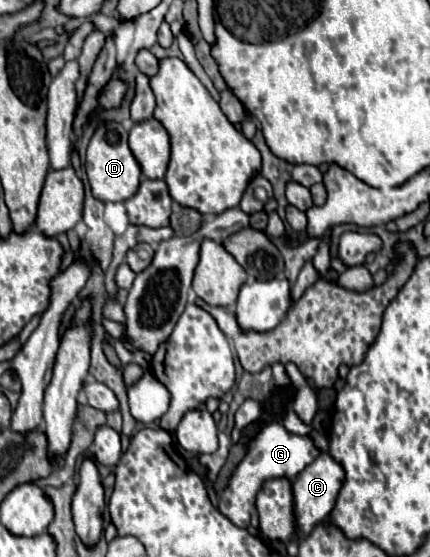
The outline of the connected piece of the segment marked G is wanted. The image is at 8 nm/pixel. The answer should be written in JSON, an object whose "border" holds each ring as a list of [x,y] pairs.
{"border":[[[266,421],[266,425],[262,425],[262,429],[252,437],[246,457],[240,461],[240,465],[232,473],[228,487],[222,491],[218,509],[234,525],[248,527],[250,525],[250,513],[256,507],[256,495],[258,495],[262,483],[266,479],[274,479],[274,477],[290,477],[290,481],[294,481],[298,477],[298,473],[306,465],[310,465],[318,455],[320,455],[320,451],[310,437],[294,435],[294,433],[286,431],[284,425],[280,425],[276,421]]]}

